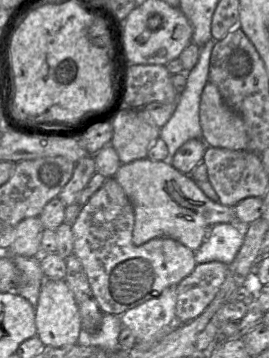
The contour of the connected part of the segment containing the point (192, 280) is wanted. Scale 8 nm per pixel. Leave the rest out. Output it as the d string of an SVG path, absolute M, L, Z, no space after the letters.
M218 261L197 264L192 273L176 286L176 318L180 323L192 321L206 309L224 282L227 267L228 265Z

